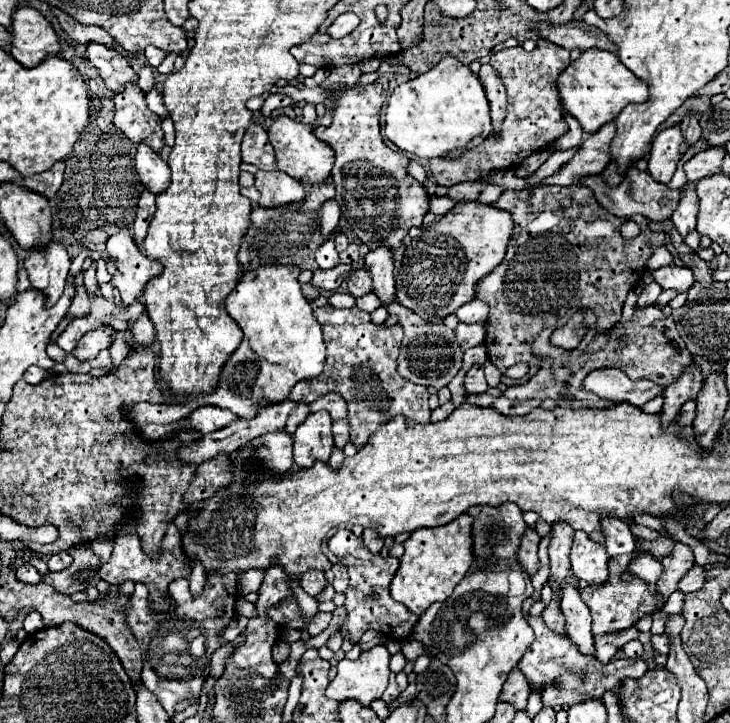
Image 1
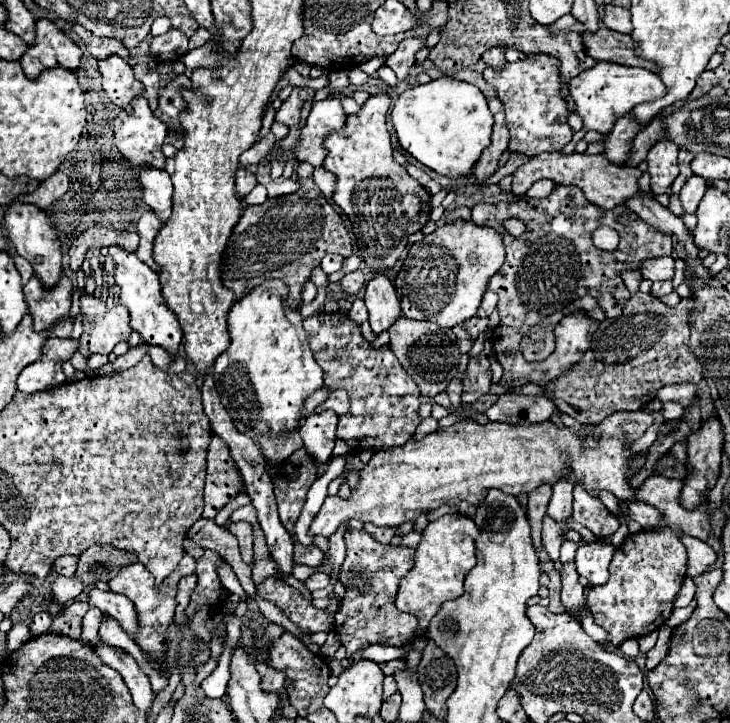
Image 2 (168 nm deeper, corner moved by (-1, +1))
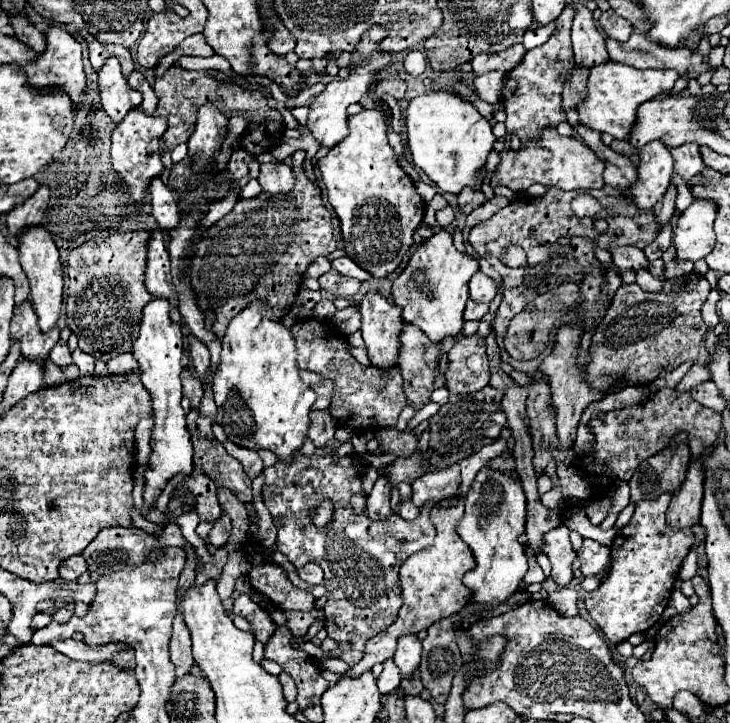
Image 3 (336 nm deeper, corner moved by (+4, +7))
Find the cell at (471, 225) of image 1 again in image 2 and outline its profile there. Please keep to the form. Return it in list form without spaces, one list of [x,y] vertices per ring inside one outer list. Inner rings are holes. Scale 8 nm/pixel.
[[[473,222],[439,226],[433,234],[427,234],[423,242],[409,248],[403,268],[395,278],[403,316],[411,320],[429,320],[441,328],[463,324],[477,314],[487,282],[501,268],[503,260],[503,240],[493,228],[479,228]]]

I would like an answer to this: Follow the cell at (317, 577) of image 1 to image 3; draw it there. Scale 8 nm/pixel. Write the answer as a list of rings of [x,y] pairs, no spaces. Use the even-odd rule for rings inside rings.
[[[314,562],[306,564],[304,568],[300,568],[300,570],[298,570],[298,576],[300,576],[304,582],[308,582],[308,584],[322,584],[322,582],[324,582],[324,572],[322,572],[322,568],[320,568],[318,564],[314,564]]]

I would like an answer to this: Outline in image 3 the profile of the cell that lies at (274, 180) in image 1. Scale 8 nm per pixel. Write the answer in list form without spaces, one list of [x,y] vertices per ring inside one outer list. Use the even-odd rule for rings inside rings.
[[[276,162],[276,164],[262,164],[260,166],[258,182],[266,192],[280,194],[280,192],[290,192],[296,184],[296,178],[294,178],[294,172],[288,164]]]

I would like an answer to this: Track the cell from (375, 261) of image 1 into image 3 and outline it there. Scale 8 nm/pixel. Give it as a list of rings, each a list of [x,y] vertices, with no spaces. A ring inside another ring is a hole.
[[[368,292],[360,302],[362,336],[374,366],[394,366],[398,362],[398,334],[402,328],[400,306],[390,302],[380,292]]]

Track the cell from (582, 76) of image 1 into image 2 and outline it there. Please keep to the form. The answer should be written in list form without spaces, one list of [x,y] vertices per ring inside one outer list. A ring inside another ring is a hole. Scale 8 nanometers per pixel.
[[[597,62],[595,68],[581,72],[577,78],[569,82],[569,92],[577,104],[577,114],[583,118],[583,124],[589,130],[609,134],[617,118],[629,114],[637,104],[665,96],[665,84],[655,72],[649,72],[645,68],[619,66],[613,62]]]

